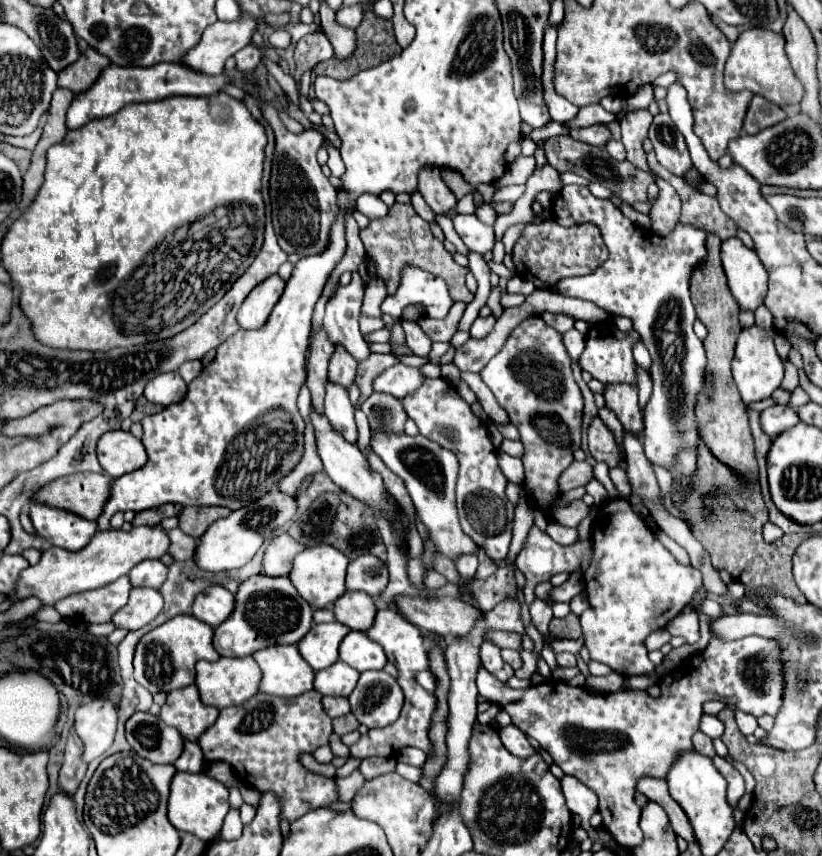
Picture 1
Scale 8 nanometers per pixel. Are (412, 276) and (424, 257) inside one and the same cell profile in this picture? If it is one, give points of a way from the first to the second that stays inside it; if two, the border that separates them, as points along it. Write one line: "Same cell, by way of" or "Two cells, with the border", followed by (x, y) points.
Two cells, with the border (395, 290), (399, 287), (400, 269), (405, 264), (417, 265), (419, 268), (441, 277), (443, 280)

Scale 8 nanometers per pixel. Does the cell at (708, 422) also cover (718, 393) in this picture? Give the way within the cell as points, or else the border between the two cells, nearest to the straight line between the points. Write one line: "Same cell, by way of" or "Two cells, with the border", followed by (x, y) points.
Same cell, by way of (716, 408)

